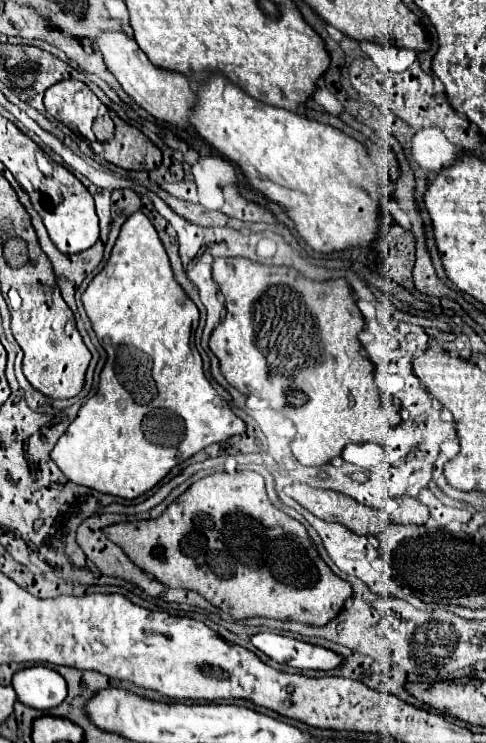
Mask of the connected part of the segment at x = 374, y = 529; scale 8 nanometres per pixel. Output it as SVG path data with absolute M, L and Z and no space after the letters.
M294 483L286 487L284 493L296 499L312 515L324 521L336 521L358 535L378 535L382 531L376 509L360 505L338 491L324 491L304 483Z

